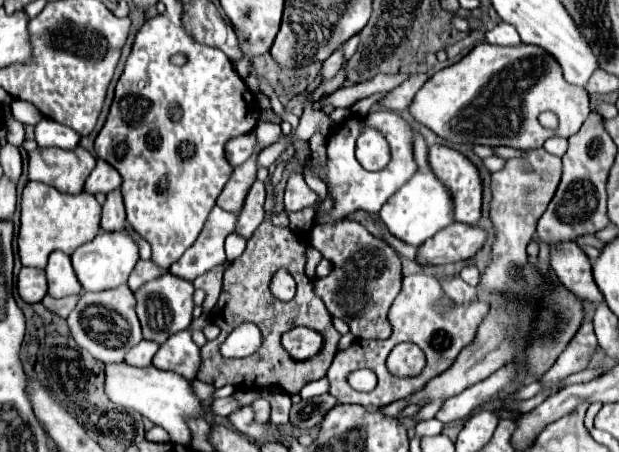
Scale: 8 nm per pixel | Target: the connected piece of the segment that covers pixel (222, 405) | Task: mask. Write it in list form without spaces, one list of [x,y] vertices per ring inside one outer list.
[[[226,397],[226,399],[214,399],[214,403],[210,405],[212,413],[214,413],[214,415],[220,415],[220,417],[228,417],[232,411],[236,411],[236,409],[240,409],[240,407],[242,407],[242,405],[236,403],[232,397]]]

